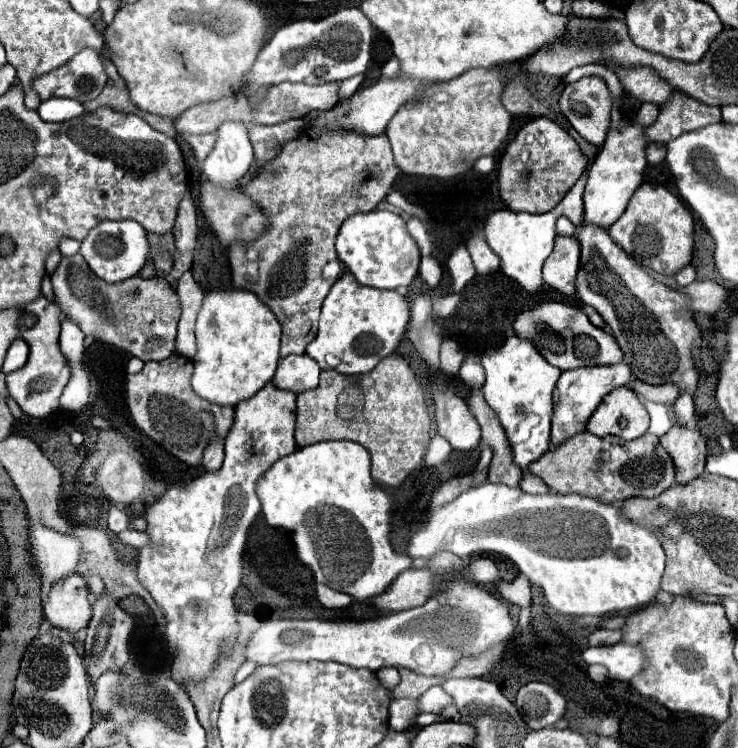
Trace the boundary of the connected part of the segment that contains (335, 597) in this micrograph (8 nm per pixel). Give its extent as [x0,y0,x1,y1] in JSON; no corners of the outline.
[316,584,352,608]

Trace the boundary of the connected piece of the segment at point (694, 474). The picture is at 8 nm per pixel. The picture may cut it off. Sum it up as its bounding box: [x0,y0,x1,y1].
[660,424,708,484]

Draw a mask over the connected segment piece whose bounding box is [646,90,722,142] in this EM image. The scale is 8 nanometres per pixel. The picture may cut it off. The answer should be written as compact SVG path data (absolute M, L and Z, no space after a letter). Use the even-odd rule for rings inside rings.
M674 90L670 100L660 106L660 114L656 122L648 126L646 136L652 142L670 142L688 130L698 130L720 120L722 112L718 106L708 106L680 90Z

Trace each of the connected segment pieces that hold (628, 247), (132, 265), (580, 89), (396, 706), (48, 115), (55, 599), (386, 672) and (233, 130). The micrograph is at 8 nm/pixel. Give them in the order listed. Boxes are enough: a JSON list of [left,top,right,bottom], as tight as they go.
[[610,184,694,276],[80,220,148,282],[560,76,612,146],[390,698,420,730],[38,98,86,122],[44,574,92,632],[376,666,400,688],[202,124,254,190]]

